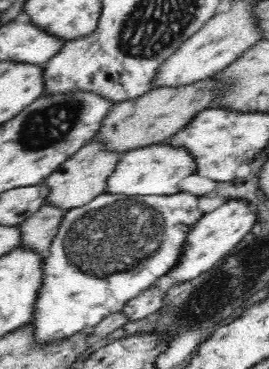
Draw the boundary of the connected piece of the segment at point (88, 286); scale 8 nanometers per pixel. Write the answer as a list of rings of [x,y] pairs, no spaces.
[[[102,192],[89,201],[86,205],[67,210],[58,225],[58,233],[50,243],[48,255],[42,259],[42,285],[36,291],[36,302],[34,311],[32,311],[31,325],[34,328],[34,338],[36,344],[47,344],[56,340],[66,339],[75,333],[90,330],[95,325],[98,325],[104,317],[112,315],[112,313],[120,312],[124,305],[128,304],[138,294],[145,289],[151,288],[160,276],[165,275],[176,265],[180,253],[182,253],[182,243],[190,231],[190,227],[202,217],[202,213],[198,211],[198,196],[192,194],[184,195],[176,192],[172,195],[157,195],[157,196],[125,196],[118,194],[110,194]]]

